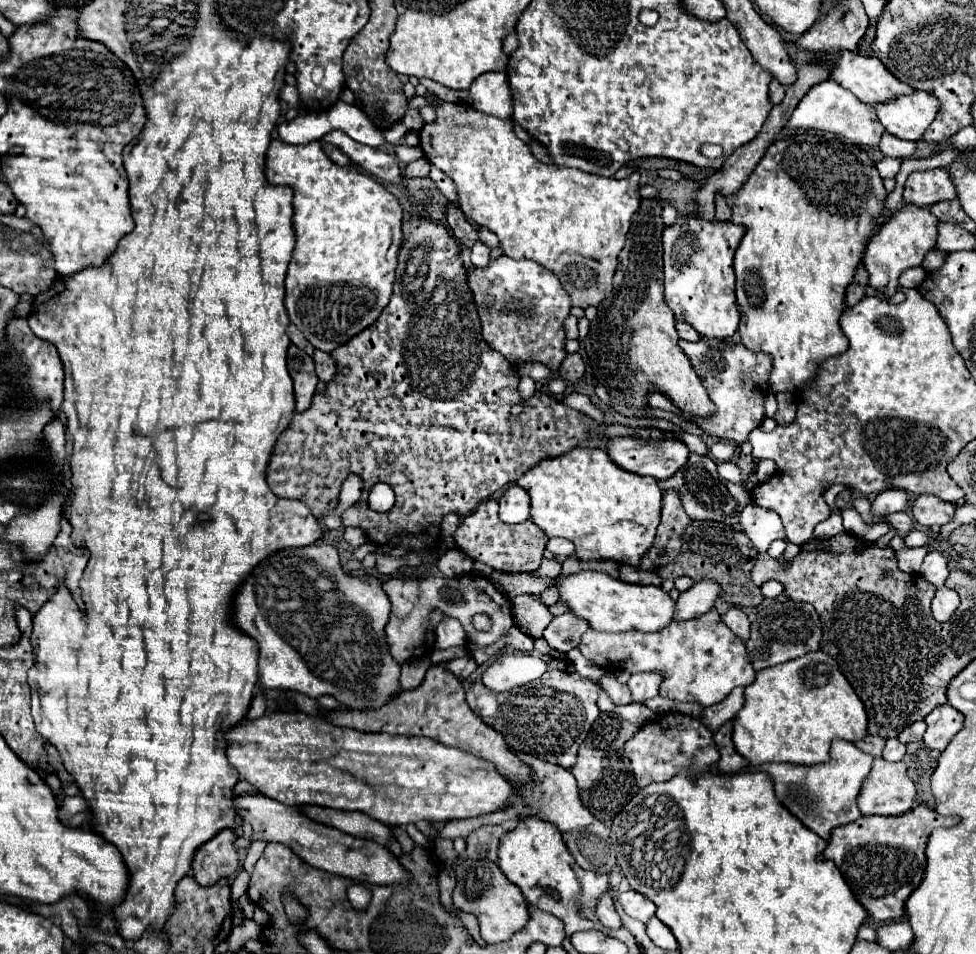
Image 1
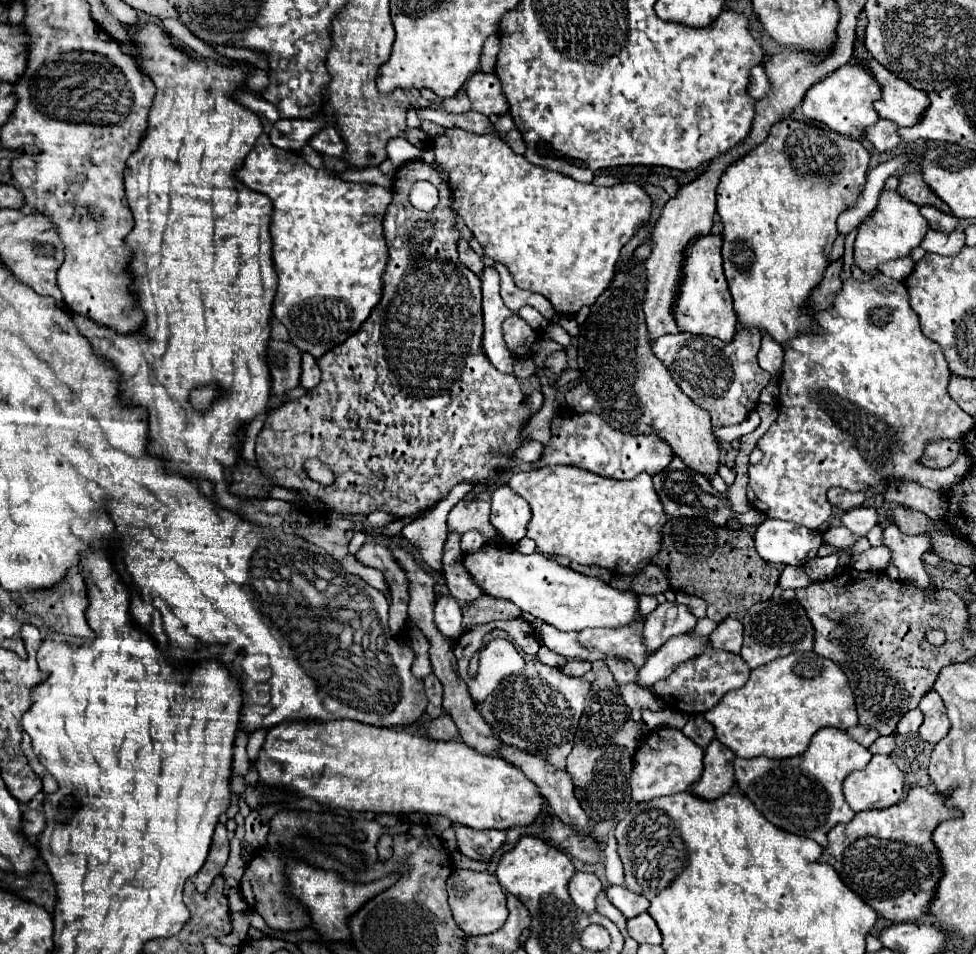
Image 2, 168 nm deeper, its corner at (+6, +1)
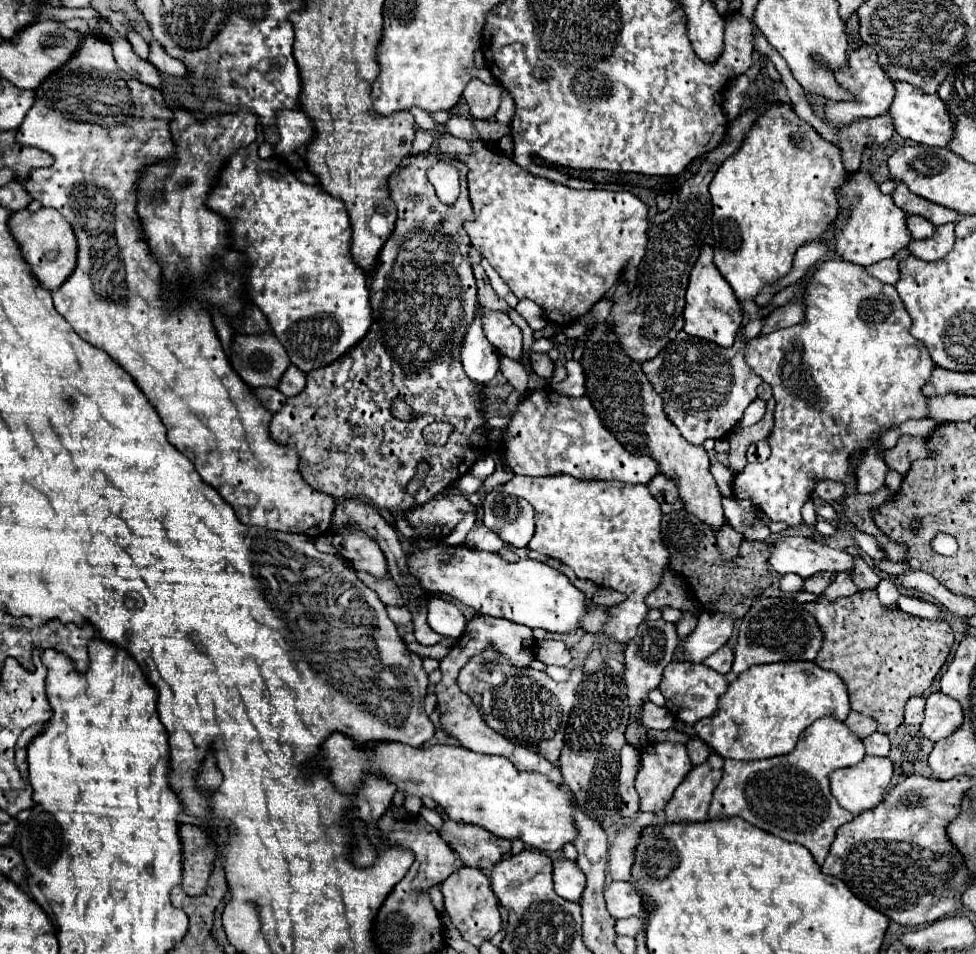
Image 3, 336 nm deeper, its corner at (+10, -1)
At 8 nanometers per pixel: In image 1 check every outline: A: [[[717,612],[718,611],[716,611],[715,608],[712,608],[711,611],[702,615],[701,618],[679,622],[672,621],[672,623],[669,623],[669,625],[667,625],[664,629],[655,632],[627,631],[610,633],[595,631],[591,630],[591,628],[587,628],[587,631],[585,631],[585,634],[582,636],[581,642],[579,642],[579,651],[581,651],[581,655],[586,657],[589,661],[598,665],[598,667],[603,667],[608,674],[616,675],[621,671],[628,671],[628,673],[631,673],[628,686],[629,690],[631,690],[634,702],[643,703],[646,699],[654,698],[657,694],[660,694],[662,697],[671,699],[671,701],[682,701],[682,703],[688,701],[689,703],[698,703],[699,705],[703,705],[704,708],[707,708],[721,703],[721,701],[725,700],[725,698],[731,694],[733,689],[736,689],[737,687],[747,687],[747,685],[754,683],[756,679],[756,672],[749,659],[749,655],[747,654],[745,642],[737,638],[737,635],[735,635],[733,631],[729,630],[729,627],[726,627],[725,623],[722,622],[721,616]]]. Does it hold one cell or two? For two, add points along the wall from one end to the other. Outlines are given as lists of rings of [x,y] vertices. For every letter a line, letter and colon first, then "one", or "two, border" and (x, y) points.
A: two, border (631, 674), (647, 670), (659, 672), (663, 677), (658, 688), (659, 693)

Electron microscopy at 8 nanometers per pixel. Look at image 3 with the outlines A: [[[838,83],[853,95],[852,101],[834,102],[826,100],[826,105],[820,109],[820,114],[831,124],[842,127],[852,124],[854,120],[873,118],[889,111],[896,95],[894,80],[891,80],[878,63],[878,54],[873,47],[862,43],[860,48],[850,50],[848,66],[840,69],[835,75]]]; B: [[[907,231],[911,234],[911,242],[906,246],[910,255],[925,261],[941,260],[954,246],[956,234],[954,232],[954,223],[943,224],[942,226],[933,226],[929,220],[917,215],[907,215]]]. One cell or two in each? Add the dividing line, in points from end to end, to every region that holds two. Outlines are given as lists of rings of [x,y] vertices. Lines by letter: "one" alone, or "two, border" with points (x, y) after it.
A: one
B: two, border (936, 226), (929, 237), (911, 239)

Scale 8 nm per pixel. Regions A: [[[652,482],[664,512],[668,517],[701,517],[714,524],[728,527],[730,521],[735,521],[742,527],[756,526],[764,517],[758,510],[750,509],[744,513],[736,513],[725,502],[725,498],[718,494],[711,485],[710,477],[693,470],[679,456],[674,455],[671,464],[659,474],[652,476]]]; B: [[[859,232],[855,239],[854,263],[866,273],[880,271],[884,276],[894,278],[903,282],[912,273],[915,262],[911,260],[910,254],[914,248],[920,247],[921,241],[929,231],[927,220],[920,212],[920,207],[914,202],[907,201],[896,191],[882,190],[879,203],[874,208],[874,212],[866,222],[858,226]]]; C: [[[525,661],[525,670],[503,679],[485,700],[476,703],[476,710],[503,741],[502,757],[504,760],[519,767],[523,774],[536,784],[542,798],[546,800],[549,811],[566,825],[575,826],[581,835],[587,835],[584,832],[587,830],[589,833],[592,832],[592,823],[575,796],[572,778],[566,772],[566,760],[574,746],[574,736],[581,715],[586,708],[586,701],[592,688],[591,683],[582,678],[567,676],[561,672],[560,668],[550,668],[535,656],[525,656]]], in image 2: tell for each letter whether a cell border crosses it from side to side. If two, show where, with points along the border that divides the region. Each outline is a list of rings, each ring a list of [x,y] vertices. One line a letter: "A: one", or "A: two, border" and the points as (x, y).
A: one
B: two, border (909, 257), (891, 259), (882, 264), (878, 270)
C: two, border (504, 745), (510, 744), (519, 749), (526, 750), (565, 770)

